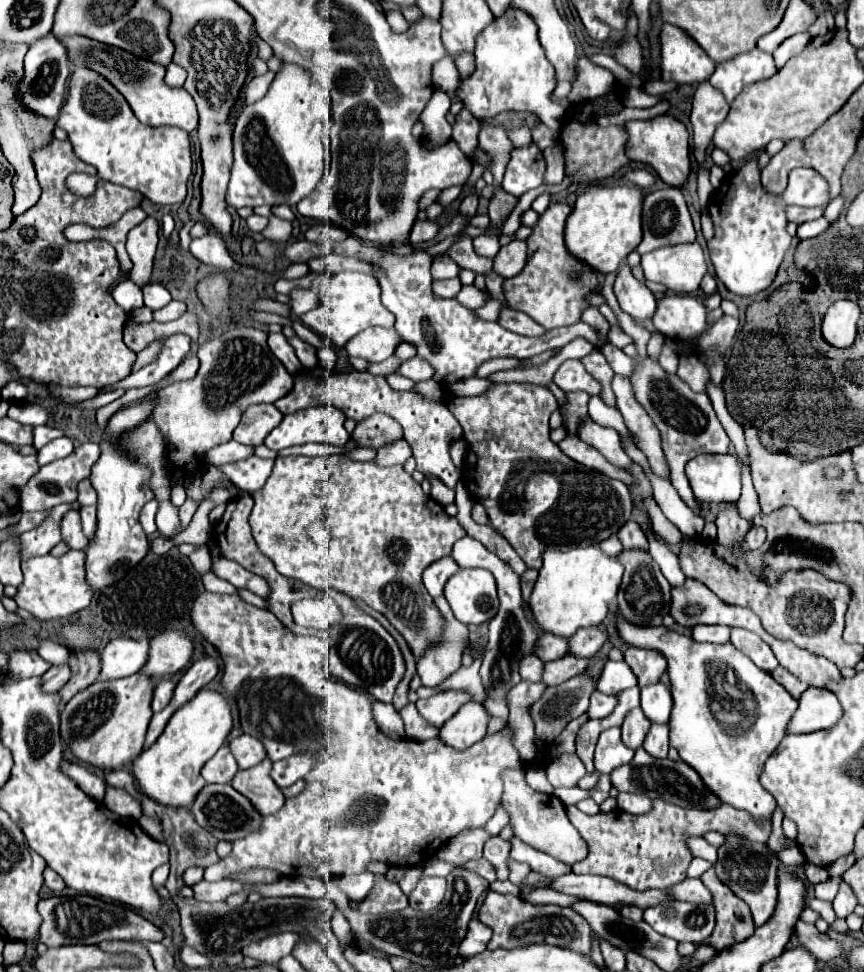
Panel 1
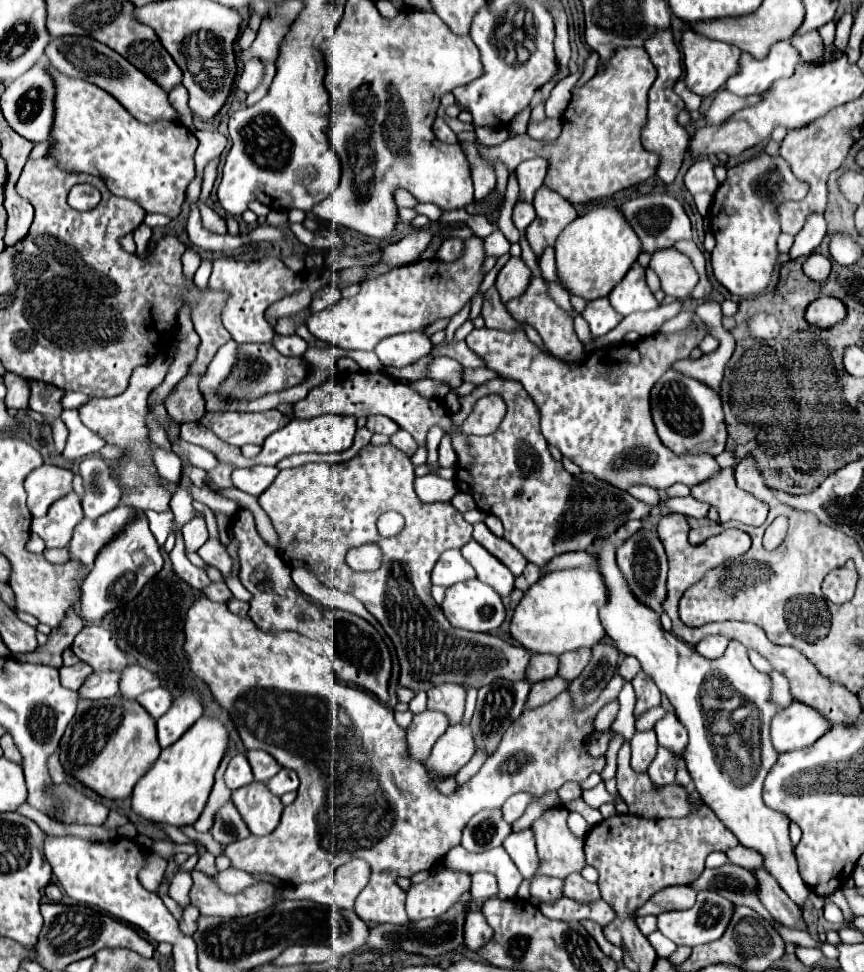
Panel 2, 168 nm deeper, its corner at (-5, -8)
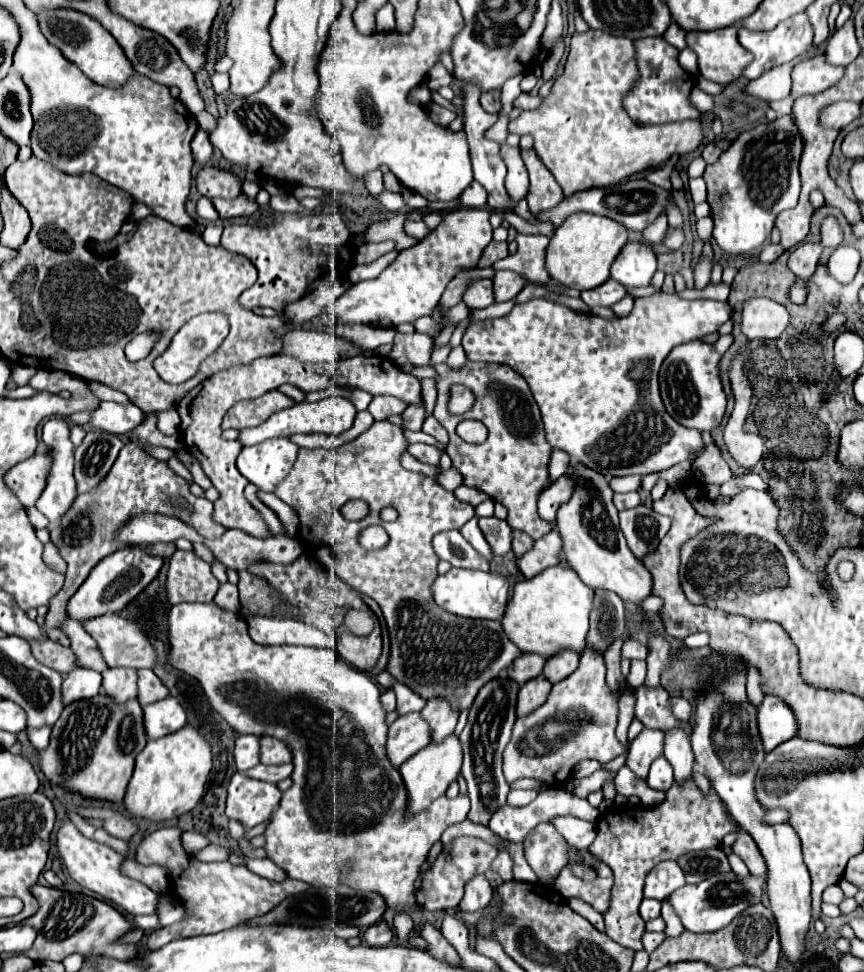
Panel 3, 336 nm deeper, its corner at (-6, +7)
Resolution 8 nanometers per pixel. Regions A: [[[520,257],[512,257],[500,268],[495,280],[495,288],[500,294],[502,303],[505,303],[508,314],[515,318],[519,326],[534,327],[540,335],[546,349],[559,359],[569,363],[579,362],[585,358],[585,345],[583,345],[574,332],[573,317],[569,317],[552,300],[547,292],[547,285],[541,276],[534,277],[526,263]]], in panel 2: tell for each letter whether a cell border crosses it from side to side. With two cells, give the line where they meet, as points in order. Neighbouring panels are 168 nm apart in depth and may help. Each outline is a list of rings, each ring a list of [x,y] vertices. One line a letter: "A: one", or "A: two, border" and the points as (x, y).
A: two, border (532, 276), (524, 292), (516, 298), (511, 298), (505, 304)

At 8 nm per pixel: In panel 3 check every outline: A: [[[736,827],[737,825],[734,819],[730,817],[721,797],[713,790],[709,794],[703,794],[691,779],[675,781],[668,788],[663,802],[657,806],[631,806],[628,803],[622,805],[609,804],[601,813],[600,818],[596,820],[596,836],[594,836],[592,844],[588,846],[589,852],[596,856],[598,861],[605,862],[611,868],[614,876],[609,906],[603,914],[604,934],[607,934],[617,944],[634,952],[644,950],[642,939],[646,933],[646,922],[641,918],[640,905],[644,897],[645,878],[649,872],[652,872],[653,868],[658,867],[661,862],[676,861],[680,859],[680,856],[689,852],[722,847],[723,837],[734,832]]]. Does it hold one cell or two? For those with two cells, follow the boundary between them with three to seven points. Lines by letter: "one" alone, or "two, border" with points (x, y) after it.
A: one

